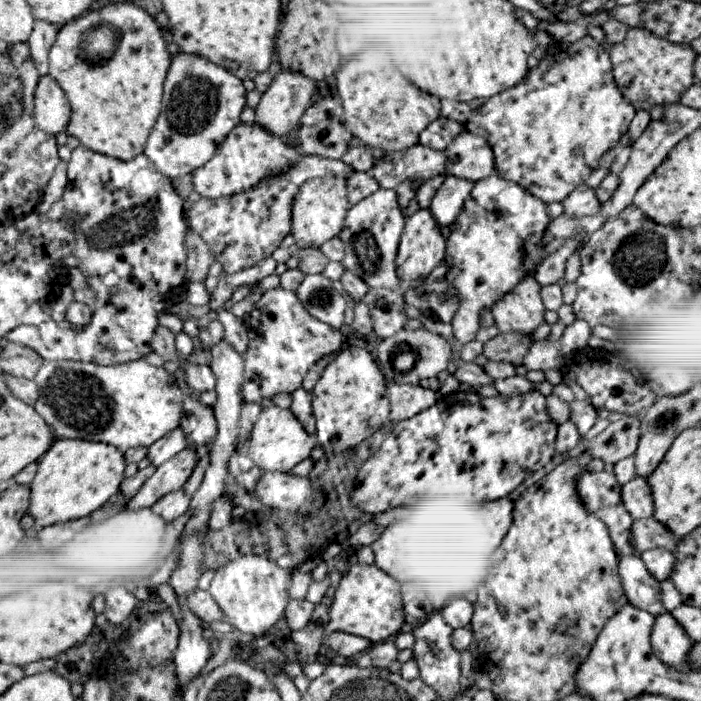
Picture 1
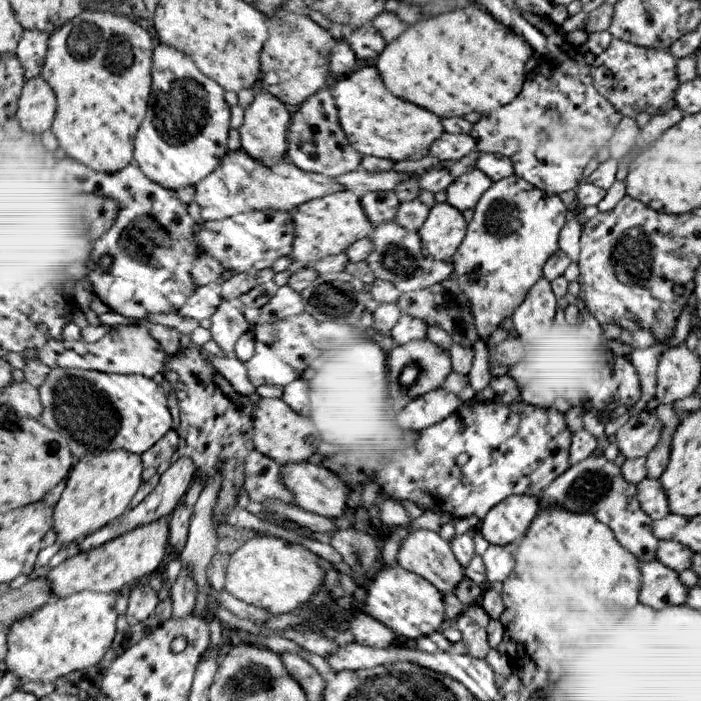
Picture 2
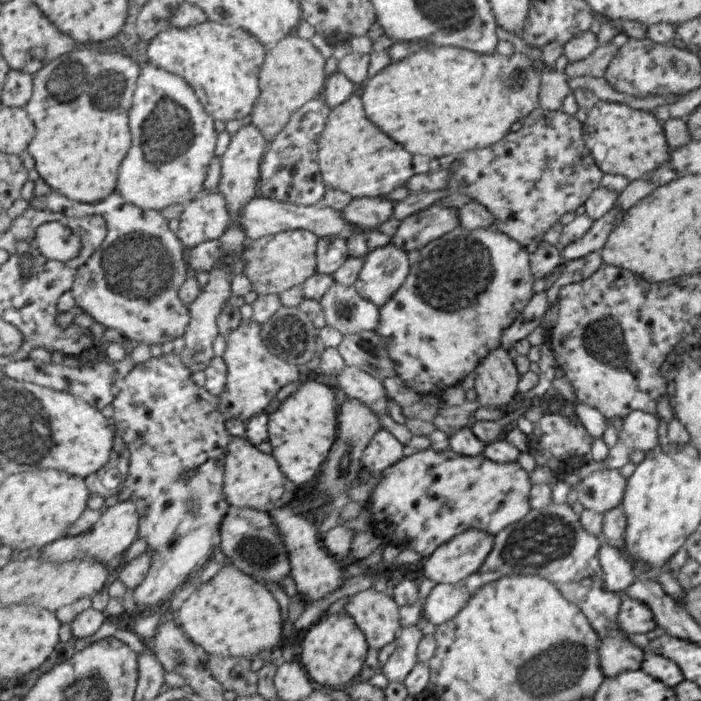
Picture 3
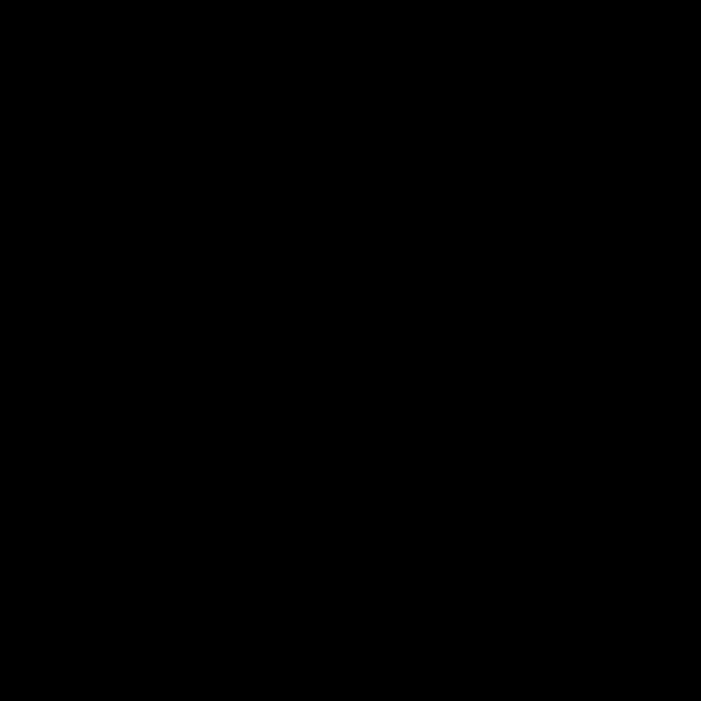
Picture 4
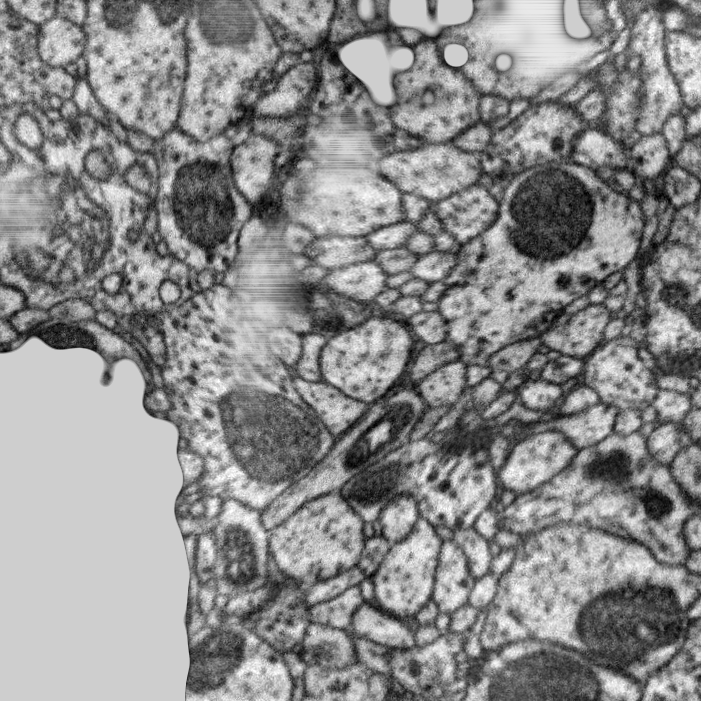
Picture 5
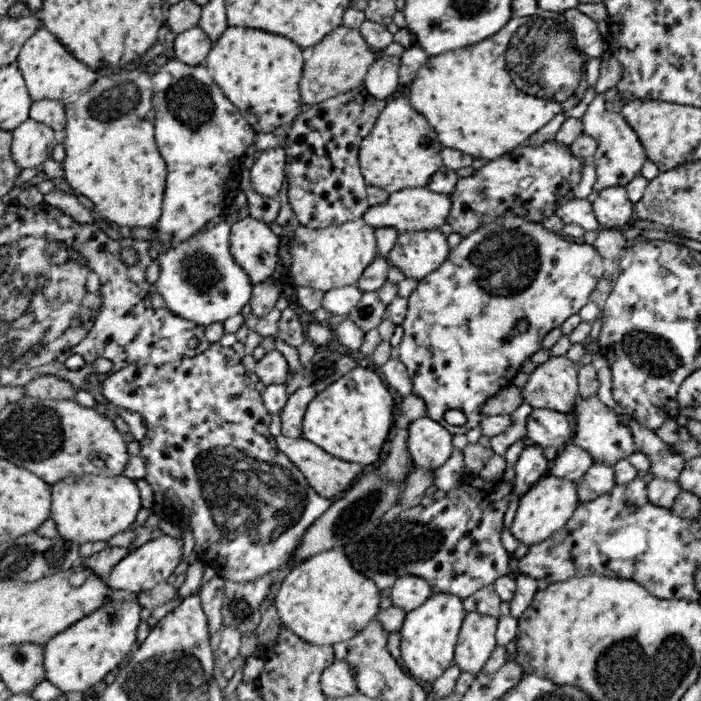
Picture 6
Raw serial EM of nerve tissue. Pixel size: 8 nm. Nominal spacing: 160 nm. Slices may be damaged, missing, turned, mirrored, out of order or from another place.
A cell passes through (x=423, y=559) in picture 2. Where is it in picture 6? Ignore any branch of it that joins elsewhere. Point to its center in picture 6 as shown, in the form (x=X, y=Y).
(x=478, y=643)

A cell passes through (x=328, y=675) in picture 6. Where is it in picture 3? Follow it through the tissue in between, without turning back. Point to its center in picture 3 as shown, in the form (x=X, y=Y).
(x=292, y=682)

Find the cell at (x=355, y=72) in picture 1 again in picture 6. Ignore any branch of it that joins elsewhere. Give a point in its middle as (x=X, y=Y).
(x=404, y=152)

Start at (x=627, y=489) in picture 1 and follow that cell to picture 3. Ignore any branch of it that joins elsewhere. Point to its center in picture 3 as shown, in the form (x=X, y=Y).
(x=618, y=575)

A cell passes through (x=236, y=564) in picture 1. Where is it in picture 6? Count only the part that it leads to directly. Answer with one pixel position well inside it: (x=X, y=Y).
(x=327, y=602)

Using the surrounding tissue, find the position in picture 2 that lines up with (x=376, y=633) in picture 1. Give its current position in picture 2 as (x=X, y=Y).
(x=411, y=626)

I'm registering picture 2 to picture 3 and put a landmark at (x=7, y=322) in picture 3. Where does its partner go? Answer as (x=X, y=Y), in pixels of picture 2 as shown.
(x=40, y=310)

